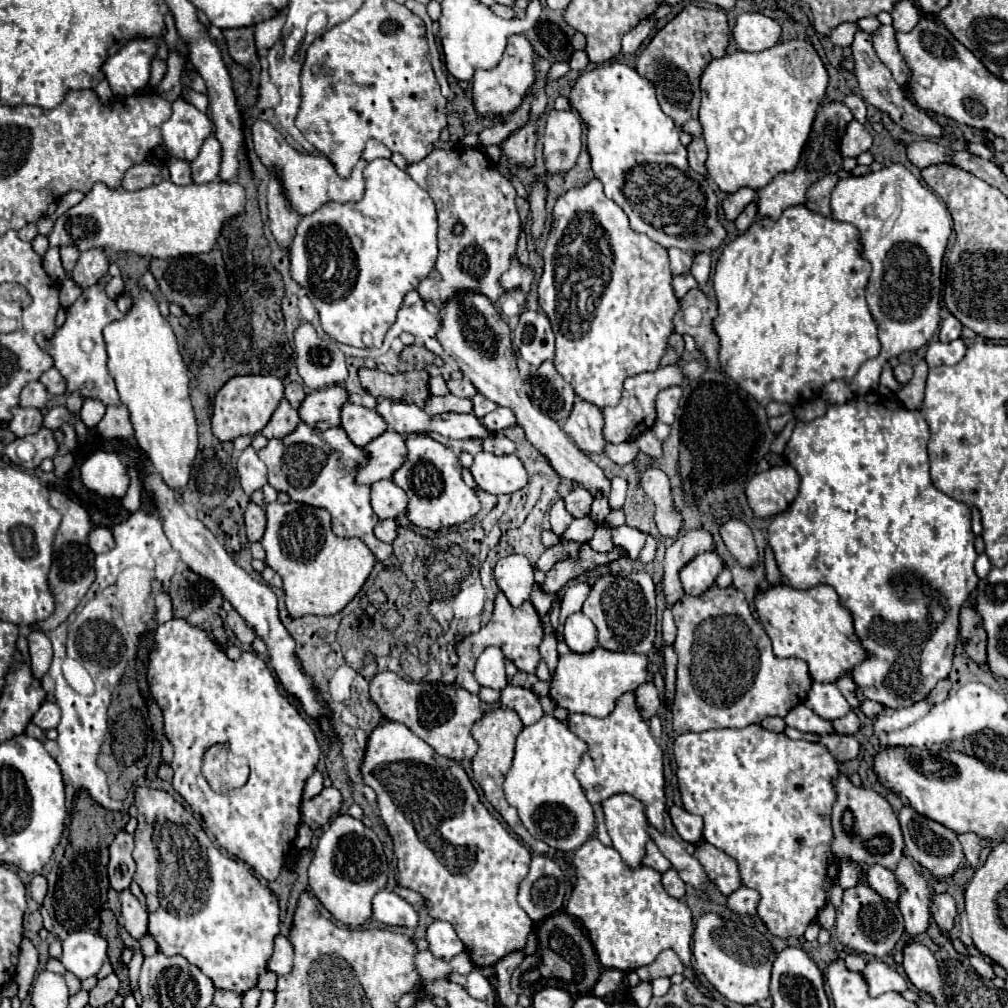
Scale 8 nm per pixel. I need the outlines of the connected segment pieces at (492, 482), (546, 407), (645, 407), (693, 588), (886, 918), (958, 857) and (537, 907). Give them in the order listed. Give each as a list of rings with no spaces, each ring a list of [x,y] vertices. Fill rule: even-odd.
[[[480,452],[470,468],[476,484],[490,494],[512,494],[528,484],[524,464],[516,454],[496,456]]]
[[[552,362],[540,364],[530,376],[530,398],[542,414],[554,418],[556,422],[564,422],[574,404],[572,386],[558,374]]]
[[[660,366],[656,372],[646,372],[646,374],[628,378],[624,382],[624,390],[622,390],[622,398],[620,398],[618,406],[602,408],[602,414],[604,414],[602,436],[604,436],[604,440],[612,442],[612,444],[632,442],[634,438],[638,438],[638,434],[650,430],[654,426],[654,420],[656,420],[656,410],[654,410],[656,394],[664,388],[680,386],[682,380],[684,378],[682,378],[682,368],[680,366]]]
[[[716,550],[696,556],[680,572],[684,592],[690,594],[690,596],[700,596],[710,586],[714,586],[714,582],[716,582],[718,574],[722,572],[724,566],[726,566],[726,562],[722,560],[722,556]]]
[[[866,884],[848,888],[844,892],[842,904],[836,910],[836,938],[844,946],[850,946],[856,952],[866,952],[876,958],[884,958],[902,940],[902,934],[904,934],[904,922],[894,902],[882,898]]]
[[[910,806],[900,808],[898,820],[900,820],[902,834],[904,834],[904,844],[906,844],[904,852],[906,852],[906,856],[914,858],[918,864],[928,868],[934,878],[948,878],[964,864],[962,846],[960,846],[956,834],[950,828],[946,828],[946,826],[942,826],[942,824],[922,816],[922,814],[916,814],[916,810],[912,810]]]
[[[536,854],[530,862],[530,872],[520,882],[518,904],[534,924],[540,924],[564,906],[566,890],[568,880],[562,868],[552,858]]]

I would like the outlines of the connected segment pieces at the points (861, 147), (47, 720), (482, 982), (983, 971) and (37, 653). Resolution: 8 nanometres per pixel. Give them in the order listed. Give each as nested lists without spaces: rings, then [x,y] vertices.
[[[852,120],[846,128],[846,134],[840,142],[840,152],[844,158],[852,156],[856,158],[858,154],[866,152],[868,148],[872,146],[872,136],[868,134],[868,130],[858,122],[858,120]]]
[[[44,702],[40,706],[40,710],[34,714],[32,722],[42,728],[42,730],[50,730],[50,728],[56,728],[58,722],[60,722],[60,708],[54,704],[54,702]]]
[[[476,968],[472,970],[468,976],[460,976],[460,974],[452,974],[450,976],[454,982],[460,982],[462,986],[466,986],[468,992],[472,992],[474,998],[484,998],[488,1006],[496,1006],[496,996],[494,990],[490,986],[490,982],[486,980],[486,976],[482,976],[482,972]]]
[[[970,956],[968,960],[970,960],[972,968],[974,968],[980,976],[984,976],[984,978],[994,978],[994,972],[992,972],[990,964],[986,964],[982,958],[978,958],[978,956]]]
[[[40,630],[30,632],[28,644],[30,644],[30,666],[34,672],[34,678],[42,678],[48,672],[52,662],[52,644],[46,638],[46,634]]]

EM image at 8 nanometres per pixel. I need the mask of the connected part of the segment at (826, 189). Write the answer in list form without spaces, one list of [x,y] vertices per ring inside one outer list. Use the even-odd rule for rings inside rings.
[[[828,174],[824,178],[820,178],[818,182],[814,182],[808,192],[806,192],[806,202],[804,206],[808,206],[810,210],[822,214],[822,216],[830,216],[830,192],[834,190],[838,182],[836,174]]]

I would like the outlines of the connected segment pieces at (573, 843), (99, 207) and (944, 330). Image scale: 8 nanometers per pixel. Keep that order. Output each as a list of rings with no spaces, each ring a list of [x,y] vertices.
[[[544,714],[536,724],[526,726],[520,732],[516,740],[516,754],[504,782],[506,800],[518,810],[526,830],[550,848],[562,852],[574,852],[596,830],[592,804],[574,776],[584,752],[586,742],[572,734],[558,718]]]
[[[162,180],[160,184],[138,192],[122,188],[110,190],[104,184],[94,184],[92,192],[86,194],[80,204],[56,220],[48,240],[50,246],[56,248],[78,246],[80,252],[104,246],[114,252],[130,250],[152,258],[200,254],[210,252],[216,246],[222,226],[226,226],[232,216],[244,214],[244,208],[246,194],[238,182],[214,180],[208,184],[176,186],[170,180]]]
[[[948,316],[942,326],[940,326],[940,342],[952,342],[952,340],[958,340],[960,338],[960,332],[962,332],[962,324],[958,318],[954,316]]]

